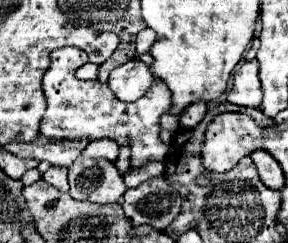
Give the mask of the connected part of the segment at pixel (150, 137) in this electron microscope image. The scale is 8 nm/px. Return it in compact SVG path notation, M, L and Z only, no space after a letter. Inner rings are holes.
M59 48L51 52L51 66L43 76L43 94L47 98L47 110L43 114L39 132L47 138L109 138L115 140L119 146L125 142L131 146L131 166L139 168L149 160L167 160L169 146L159 138L159 118L171 106L171 92L169 88L157 80L145 96L135 100L133 104L119 102L119 98L111 92L107 84L93 82L93 80L79 80L75 78L75 70L79 64L81 50L77 48Z

